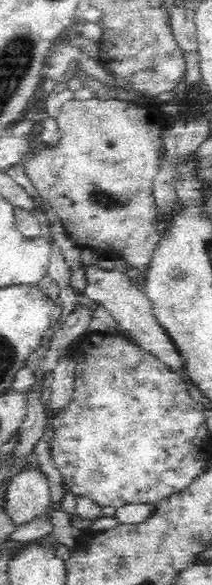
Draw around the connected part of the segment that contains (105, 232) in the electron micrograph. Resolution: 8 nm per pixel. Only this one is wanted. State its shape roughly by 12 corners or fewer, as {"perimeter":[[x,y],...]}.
{"perimeter":[[68,101],[21,161],[75,243],[143,269],[169,121]]}

